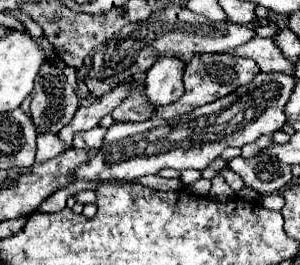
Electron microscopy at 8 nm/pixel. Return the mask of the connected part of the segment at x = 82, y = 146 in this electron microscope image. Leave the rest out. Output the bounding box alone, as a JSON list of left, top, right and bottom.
[73,128,105,150]

